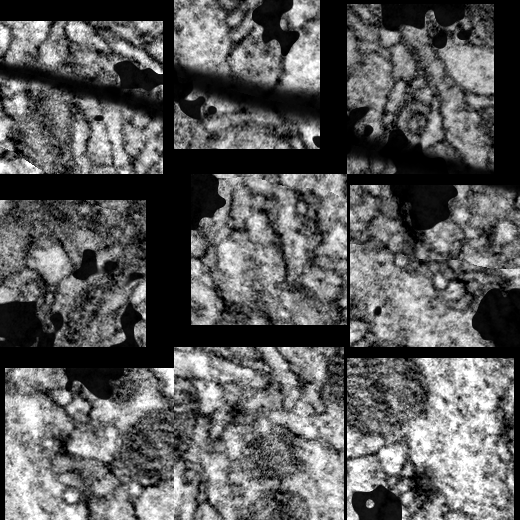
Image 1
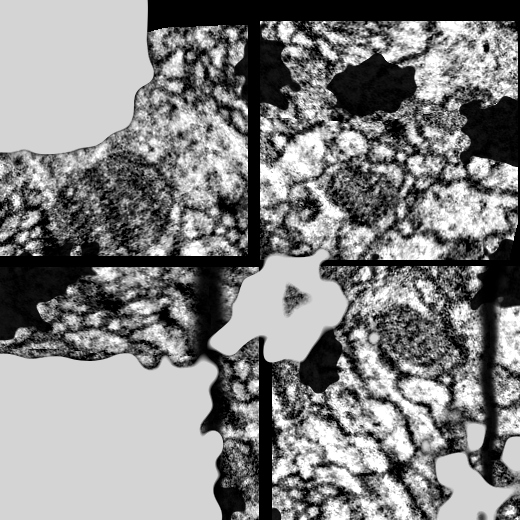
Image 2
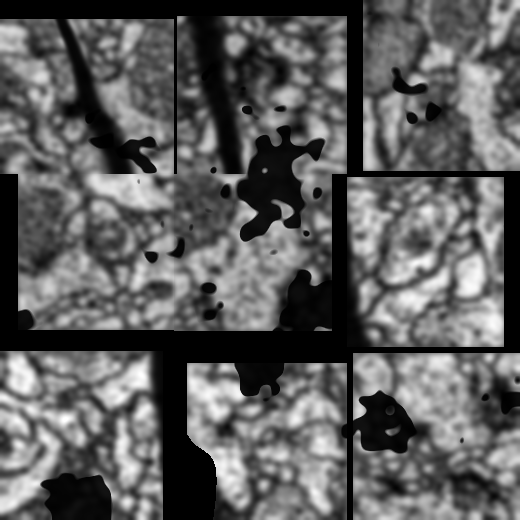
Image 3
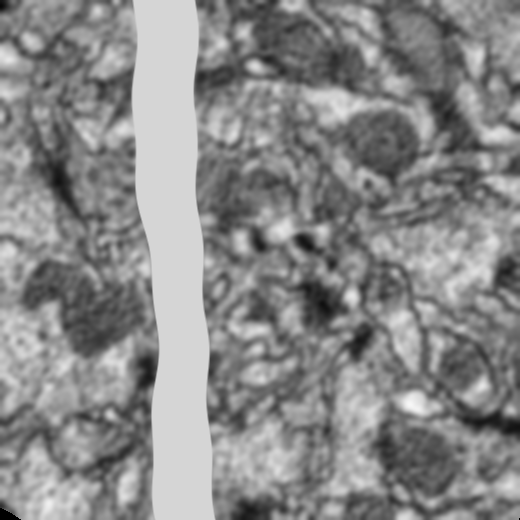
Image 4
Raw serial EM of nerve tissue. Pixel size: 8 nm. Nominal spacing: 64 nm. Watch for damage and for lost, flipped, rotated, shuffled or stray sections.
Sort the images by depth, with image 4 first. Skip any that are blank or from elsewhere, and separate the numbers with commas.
4, 3, 2, 1

